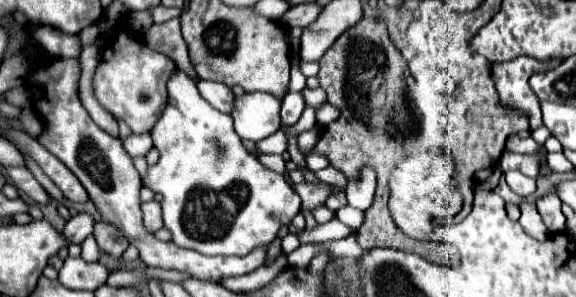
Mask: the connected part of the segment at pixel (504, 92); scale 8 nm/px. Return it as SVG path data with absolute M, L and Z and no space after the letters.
M514 58L510 62L504 62L502 66L492 66L494 82L496 82L502 102L528 112L532 130L542 126L542 114L540 114L538 98L534 93L530 93L528 78L534 72L542 72L546 68L556 68L558 64L560 64L560 60L534 62L534 58Z

